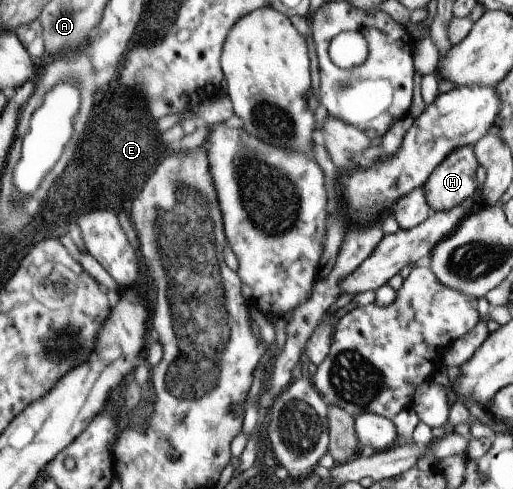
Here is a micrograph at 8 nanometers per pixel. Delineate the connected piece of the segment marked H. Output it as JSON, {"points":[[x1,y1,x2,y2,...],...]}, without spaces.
{"points":[[472,146,452,150,421,186,429,212,446,211,471,201,477,188,477,165]]}

